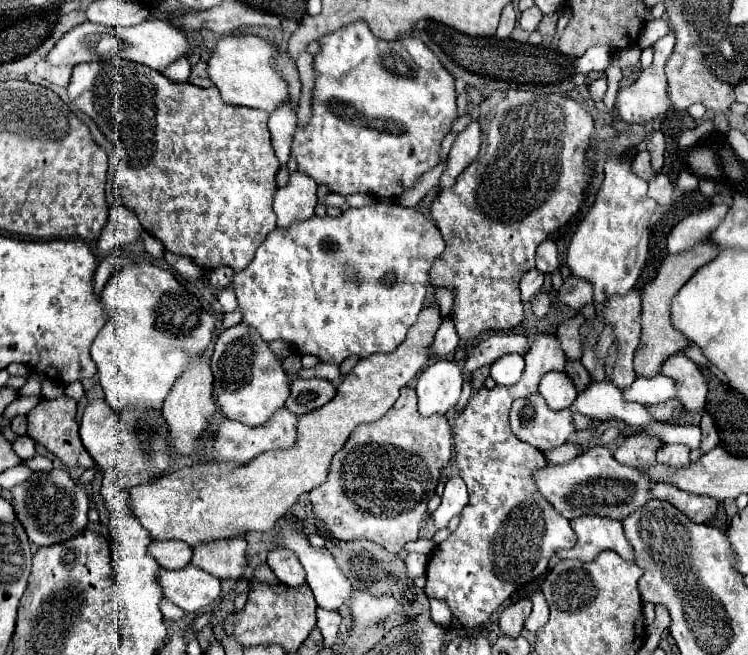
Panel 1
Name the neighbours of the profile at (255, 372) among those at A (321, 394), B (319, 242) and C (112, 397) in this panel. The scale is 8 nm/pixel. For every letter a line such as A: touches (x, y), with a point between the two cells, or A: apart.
A: touches (288, 395)
B: touches (255, 331)
C: touches (213, 341)

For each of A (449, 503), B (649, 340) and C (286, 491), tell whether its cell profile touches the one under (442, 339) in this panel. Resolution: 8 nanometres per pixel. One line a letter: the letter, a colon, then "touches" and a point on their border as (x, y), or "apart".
A: apart
B: apart
C: touches (432, 340)

